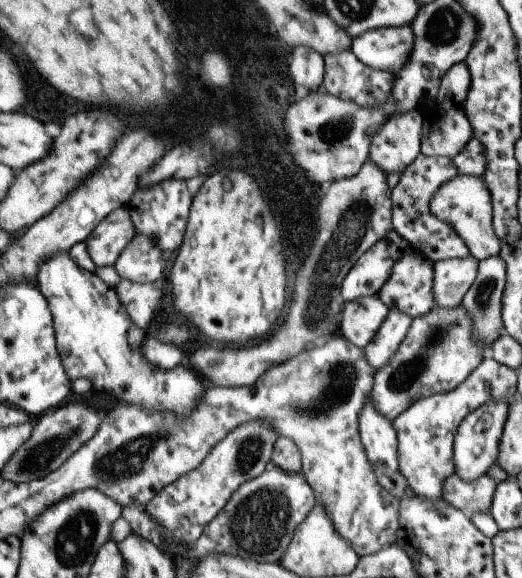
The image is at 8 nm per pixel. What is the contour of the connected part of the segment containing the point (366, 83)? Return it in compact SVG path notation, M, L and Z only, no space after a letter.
M351 51L325 55L322 58L324 73L321 89L327 91L331 96L337 96L337 98L341 98L345 102L352 102L355 106L375 108L375 106L381 106L387 100L387 96L391 94L394 76L390 72L365 66L355 58Z

